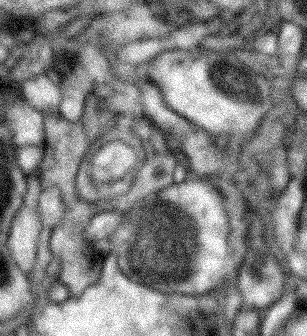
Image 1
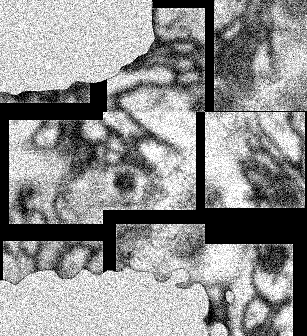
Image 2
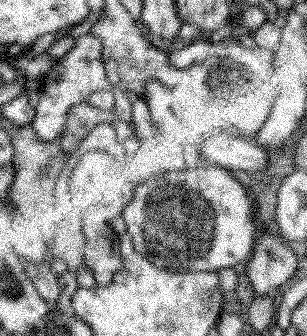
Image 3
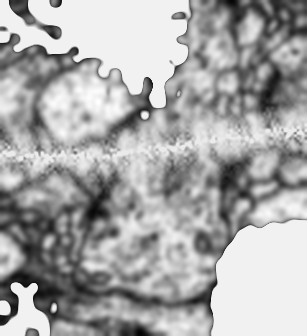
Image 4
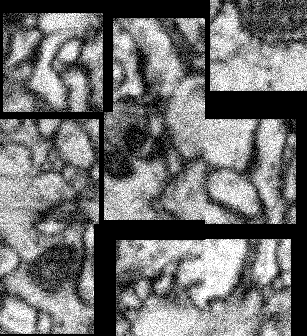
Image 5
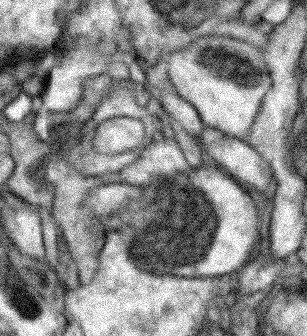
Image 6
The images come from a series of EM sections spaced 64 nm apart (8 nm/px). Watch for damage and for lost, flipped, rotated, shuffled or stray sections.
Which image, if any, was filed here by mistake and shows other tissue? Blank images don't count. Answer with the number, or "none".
4

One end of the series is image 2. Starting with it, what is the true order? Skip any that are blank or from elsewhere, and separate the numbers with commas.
2, 1, 3, 6, 5

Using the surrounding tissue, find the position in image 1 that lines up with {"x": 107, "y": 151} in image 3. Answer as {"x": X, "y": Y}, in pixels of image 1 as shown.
{"x": 125, "y": 141}

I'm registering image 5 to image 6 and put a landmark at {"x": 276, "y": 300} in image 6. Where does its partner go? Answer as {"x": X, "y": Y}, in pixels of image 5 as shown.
{"x": 266, "y": 328}

